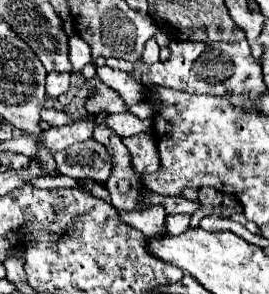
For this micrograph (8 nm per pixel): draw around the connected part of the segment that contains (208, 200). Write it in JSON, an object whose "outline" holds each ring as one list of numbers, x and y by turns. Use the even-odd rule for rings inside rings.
{"outline":[[202,187,198,190,198,198,202,206,191,216,189,227,195,228,199,226,199,222,204,216,217,215,220,216,220,206,223,194,212,187]]}

